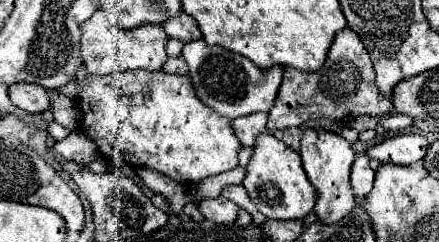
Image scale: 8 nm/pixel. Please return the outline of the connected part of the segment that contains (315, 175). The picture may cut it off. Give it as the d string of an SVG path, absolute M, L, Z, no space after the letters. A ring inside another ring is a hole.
M305 129L301 135L299 155L303 161L303 169L305 169L311 185L317 191L317 201L315 201L315 209L313 209L317 219L331 225L331 223L337 223L343 217L347 217L355 207L355 195L349 185L349 171L355 161L355 153L353 153L351 145L331 131Z

